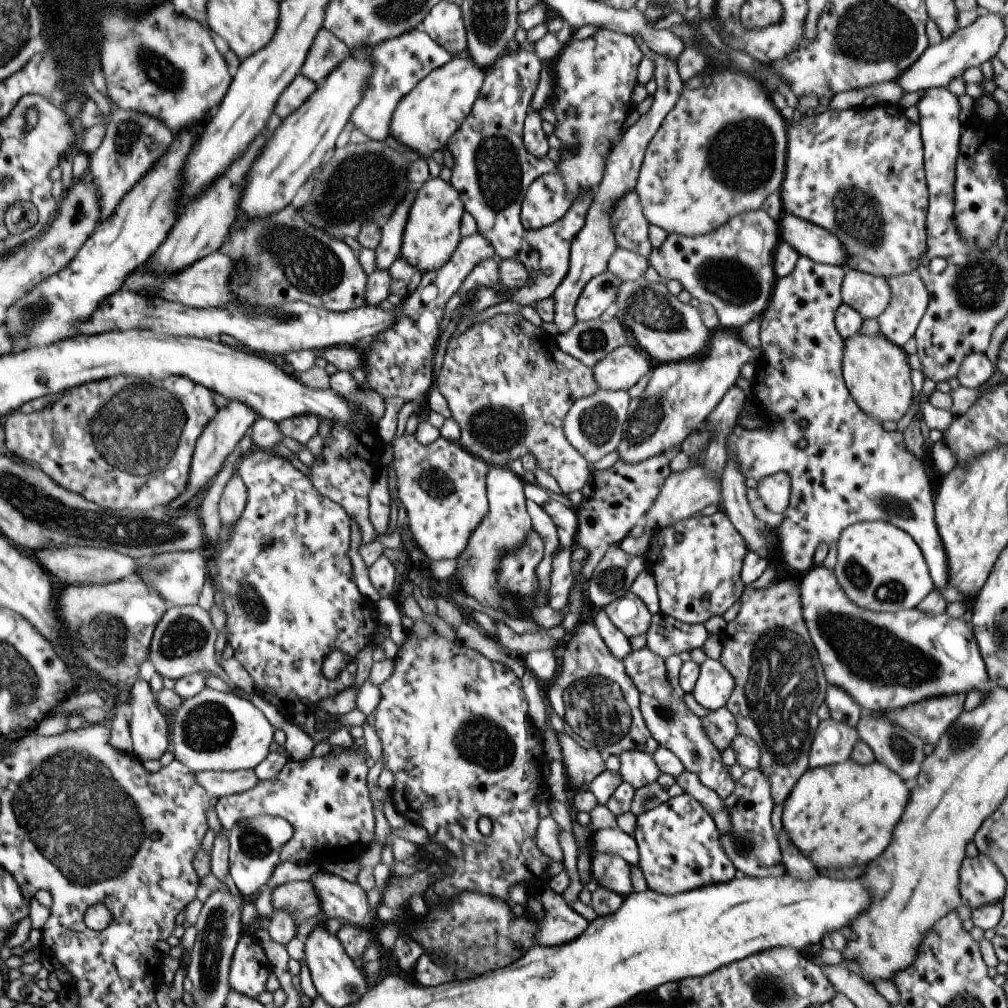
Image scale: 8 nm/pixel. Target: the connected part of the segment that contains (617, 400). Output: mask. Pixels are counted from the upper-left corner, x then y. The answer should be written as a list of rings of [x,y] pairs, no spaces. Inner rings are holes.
[[[597,389],[591,396],[578,398],[563,417],[563,434],[567,442],[591,466],[603,455],[616,450],[621,440],[630,398],[627,391]]]

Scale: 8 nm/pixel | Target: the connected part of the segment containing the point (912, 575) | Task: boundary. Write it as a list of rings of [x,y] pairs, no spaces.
[[[865,521],[845,527],[836,542],[836,563],[831,571],[855,606],[875,612],[913,609],[932,593],[934,586],[917,543],[885,521]]]

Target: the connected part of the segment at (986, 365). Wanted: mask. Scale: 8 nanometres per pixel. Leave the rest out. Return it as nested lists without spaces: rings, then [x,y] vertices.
[[[969,353],[962,358],[956,378],[965,388],[978,388],[985,384],[995,371],[995,366],[989,362],[985,353]]]

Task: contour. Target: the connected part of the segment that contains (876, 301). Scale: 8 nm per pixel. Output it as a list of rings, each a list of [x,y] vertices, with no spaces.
[[[846,270],[840,286],[843,303],[853,308],[862,319],[877,318],[889,304],[891,291],[887,281],[869,273]]]

